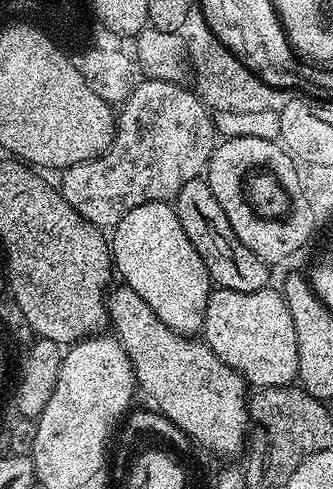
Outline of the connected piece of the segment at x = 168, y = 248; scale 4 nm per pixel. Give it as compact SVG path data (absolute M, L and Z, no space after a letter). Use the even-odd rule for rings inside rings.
M145 202L137 210L129 210L117 222L109 236L111 259L118 279L128 284L175 332L195 334L202 329L205 306L212 290L211 275L201 262L201 254L193 250L174 207L167 202Z

